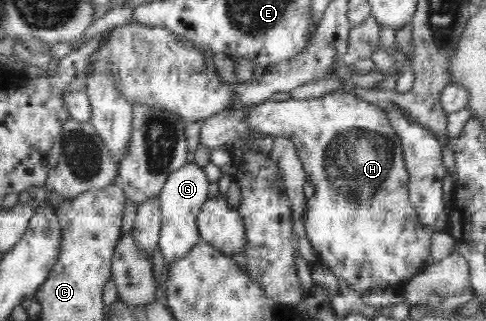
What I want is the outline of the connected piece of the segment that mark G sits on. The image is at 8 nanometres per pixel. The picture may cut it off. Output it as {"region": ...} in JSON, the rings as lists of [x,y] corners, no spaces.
{"region":[[[185,163],[167,177],[167,182],[159,196],[162,224],[158,248],[161,249],[163,259],[169,265],[168,268],[172,262],[183,258],[183,255],[191,251],[199,242],[197,218],[203,204],[209,199],[209,185],[209,178],[205,175],[203,167],[196,163]]]}

